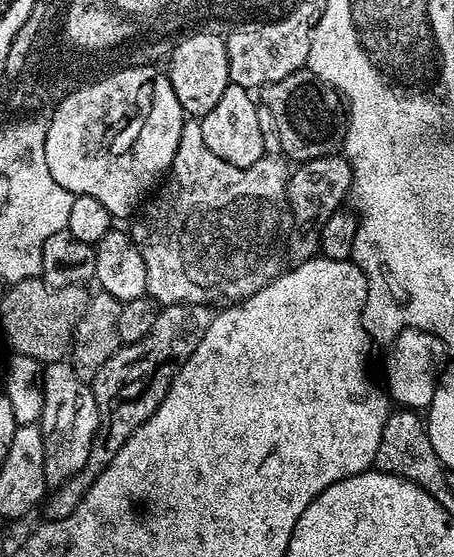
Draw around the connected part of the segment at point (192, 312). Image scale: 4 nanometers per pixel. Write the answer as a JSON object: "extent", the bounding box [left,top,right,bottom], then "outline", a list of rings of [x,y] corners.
{"extent":[41,303,216,521],"outline":[[[168,303],[160,310],[157,321],[153,321],[153,329],[149,329],[149,337],[141,337],[141,341],[136,343],[122,344],[119,351],[113,353],[113,357],[109,357],[109,361],[105,361],[105,365],[101,365],[101,373],[97,373],[97,377],[90,380],[91,392],[95,394],[97,401],[99,420],[97,421],[97,433],[93,437],[93,445],[89,449],[89,461],[85,461],[85,469],[81,469],[81,473],[69,477],[69,481],[54,488],[46,496],[41,511],[47,514],[48,520],[54,521],[69,517],[69,513],[73,513],[73,509],[77,509],[77,505],[81,505],[85,493],[89,493],[93,481],[97,481],[97,477],[107,468],[109,461],[113,461],[113,457],[117,457],[121,445],[125,445],[125,441],[129,441],[129,437],[133,437],[135,430],[145,421],[149,421],[149,417],[153,417],[157,405],[161,405],[161,401],[165,401],[177,373],[183,368],[185,361],[189,361],[193,349],[197,349],[197,345],[201,345],[201,337],[205,337],[205,329],[209,329],[209,325],[215,317],[216,312],[206,303]]]}

